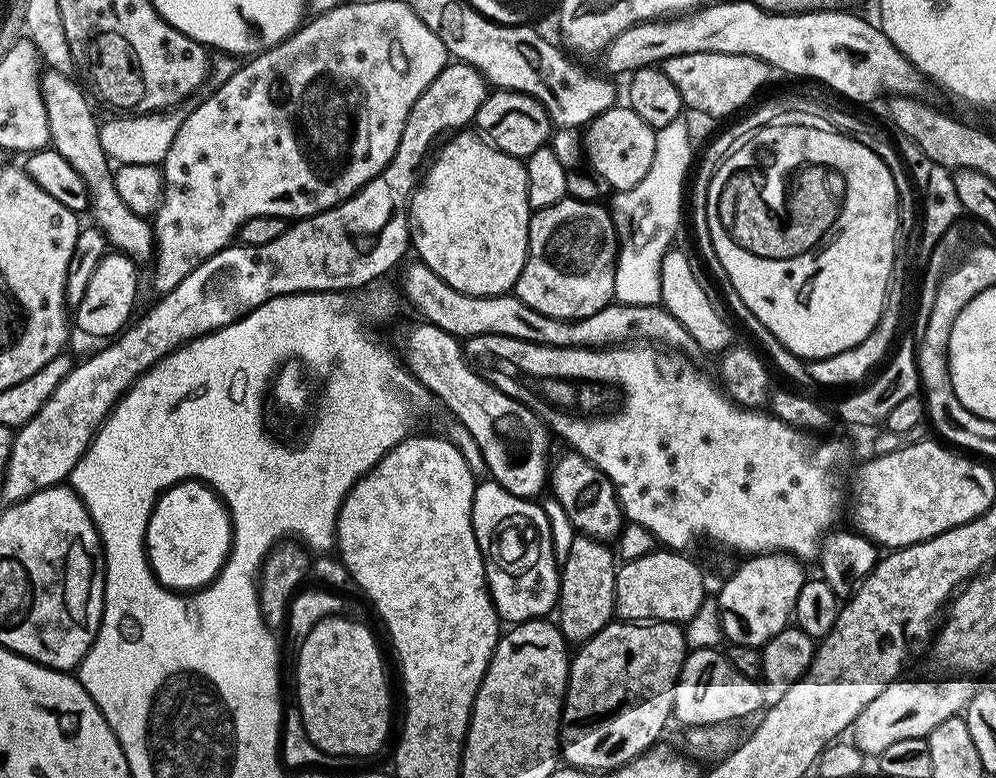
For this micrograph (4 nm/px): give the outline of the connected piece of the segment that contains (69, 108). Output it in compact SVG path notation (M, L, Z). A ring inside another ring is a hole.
M45 71L40 77L40 93L46 106L48 125L52 131L51 147L56 149L70 166L78 172L82 182L88 188L90 216L93 216L95 227L100 229L105 241L115 251L137 262L151 261L154 256L154 228L145 217L134 214L118 198L118 190L112 185L113 165L102 150L100 124L92 113L92 104L88 101L89 93L79 88L69 75L55 71Z

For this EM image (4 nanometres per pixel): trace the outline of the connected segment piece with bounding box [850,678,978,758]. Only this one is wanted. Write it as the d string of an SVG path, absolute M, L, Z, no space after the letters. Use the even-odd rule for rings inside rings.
M952 678L949 684L927 684L924 680L893 680L874 702L870 702L858 714L850 729L851 739L861 749L865 757L879 758L882 750L903 742L905 738L927 738L930 730L946 718L958 716L967 708L970 698L974 698L978 684L972 678Z

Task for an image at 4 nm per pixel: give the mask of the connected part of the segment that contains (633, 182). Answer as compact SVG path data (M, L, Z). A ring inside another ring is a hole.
M615 106L598 114L583 133L584 155L606 178L609 189L628 191L642 182L654 159L654 144L657 129L646 124L629 106Z

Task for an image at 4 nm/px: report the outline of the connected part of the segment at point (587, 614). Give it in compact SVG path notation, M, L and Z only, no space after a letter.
M579 534L573 537L568 544L568 553L565 556L563 553L560 564L558 627L569 645L579 646L594 638L606 625L613 623L616 616L618 560L605 541Z

